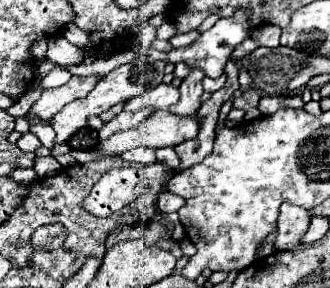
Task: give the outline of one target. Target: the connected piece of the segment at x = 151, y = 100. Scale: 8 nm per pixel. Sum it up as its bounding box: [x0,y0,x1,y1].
[125,84,179,112]

